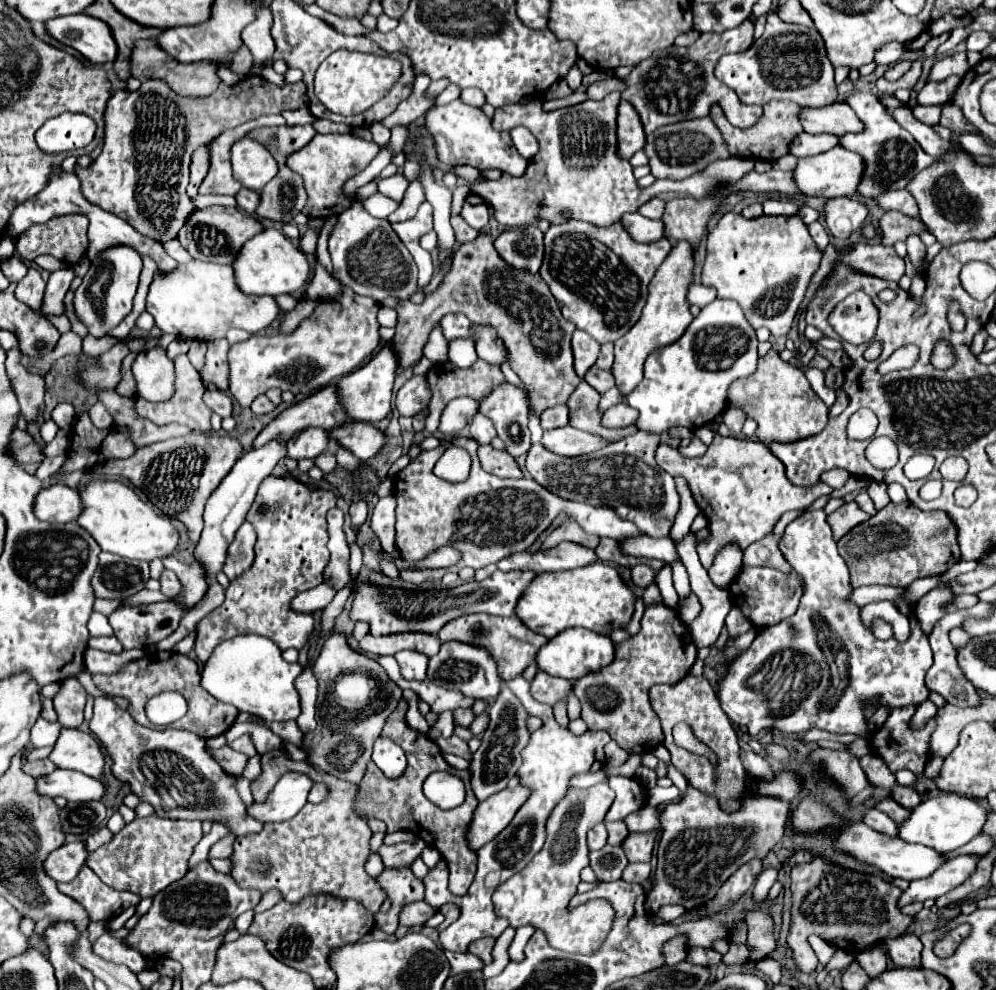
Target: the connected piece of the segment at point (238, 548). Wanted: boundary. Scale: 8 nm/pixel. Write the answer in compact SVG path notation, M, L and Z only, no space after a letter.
M244 521L228 547L228 557L224 563L224 573L228 575L228 579L236 579L246 569L250 569L254 561L254 543L256 543L256 531L248 521Z

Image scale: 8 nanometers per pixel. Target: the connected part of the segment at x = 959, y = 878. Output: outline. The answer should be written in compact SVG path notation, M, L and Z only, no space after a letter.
M960 855L956 859L950 859L940 869L936 869L936 873L932 873L930 877L912 881L908 885L908 889L902 891L902 895L898 899L898 907L902 909L904 905L916 903L916 901L924 903L926 899L936 899L936 897L952 891L954 887L964 883L974 873L976 863L978 863L978 857L974 857L974 855Z

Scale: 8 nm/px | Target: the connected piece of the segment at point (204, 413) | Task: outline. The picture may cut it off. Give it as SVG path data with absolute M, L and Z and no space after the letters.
M186 355L176 357L174 365L176 365L176 393L174 393L174 397L170 401L166 401L166 403L148 403L148 401L142 401L142 399L136 399L138 415L148 417L156 425L180 423L180 425L186 425L190 431L198 431L202 435L210 435L212 433L212 425L210 425L212 411L202 401L202 395L204 395L206 387L202 383L200 373L192 367L192 363L188 361Z

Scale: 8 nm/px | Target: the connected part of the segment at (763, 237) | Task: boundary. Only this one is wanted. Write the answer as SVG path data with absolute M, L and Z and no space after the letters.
M730 211L724 213L718 225L708 233L702 283L714 287L718 299L738 301L754 329L768 327L772 335L780 337L790 331L810 279L820 267L820 259L822 251L798 215L744 219Z

